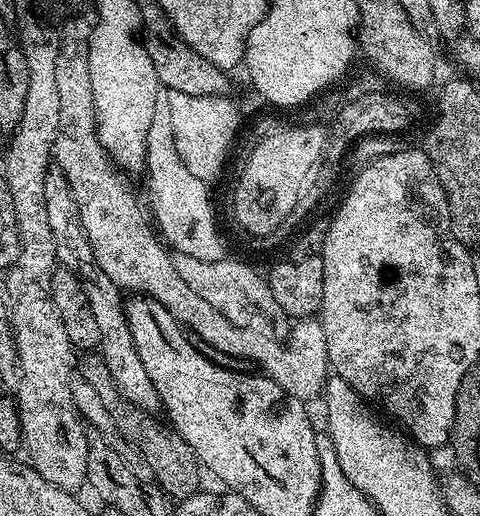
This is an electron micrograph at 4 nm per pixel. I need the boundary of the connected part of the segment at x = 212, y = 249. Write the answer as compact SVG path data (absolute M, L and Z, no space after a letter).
M161 88L155 100L155 116L147 132L147 156L143 177L149 181L149 202L153 205L152 217L160 237L176 253L195 256L195 260L219 260L226 253L217 231L217 218L213 215L213 202L209 199L210 187L199 176L187 172L187 164L179 160L175 148L175 128L171 128L170 91Z

